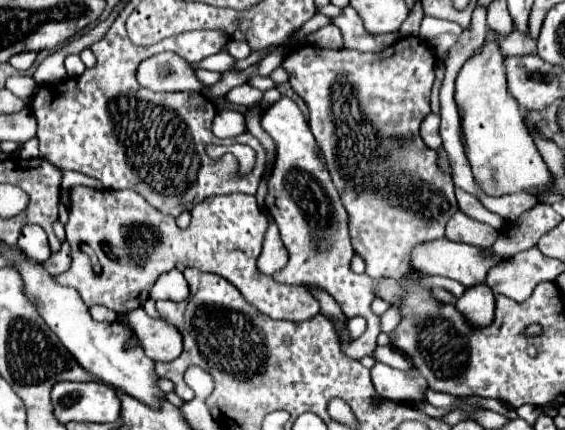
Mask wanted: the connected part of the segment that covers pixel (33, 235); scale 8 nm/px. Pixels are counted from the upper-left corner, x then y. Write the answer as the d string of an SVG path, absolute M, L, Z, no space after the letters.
M25 225L21 229L19 241L17 245L35 261L43 263L45 259L49 259L49 243L47 243L47 235L39 225Z

